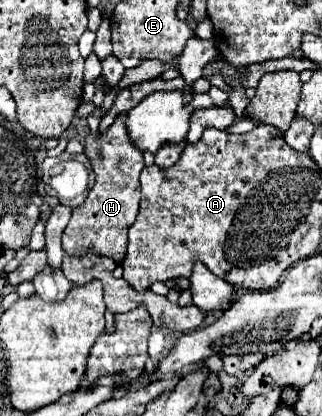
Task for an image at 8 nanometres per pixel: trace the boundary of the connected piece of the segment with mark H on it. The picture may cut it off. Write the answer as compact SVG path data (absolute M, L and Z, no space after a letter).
M119 115L107 133L99 137L87 137L85 155L91 159L97 179L87 199L73 209L73 217L63 233L63 249L67 255L83 255L87 251L95 251L103 257L111 257L115 263L121 263L125 257L127 229L139 211L139 173L145 167L143 155L135 149L127 135L125 119L127 115Z

